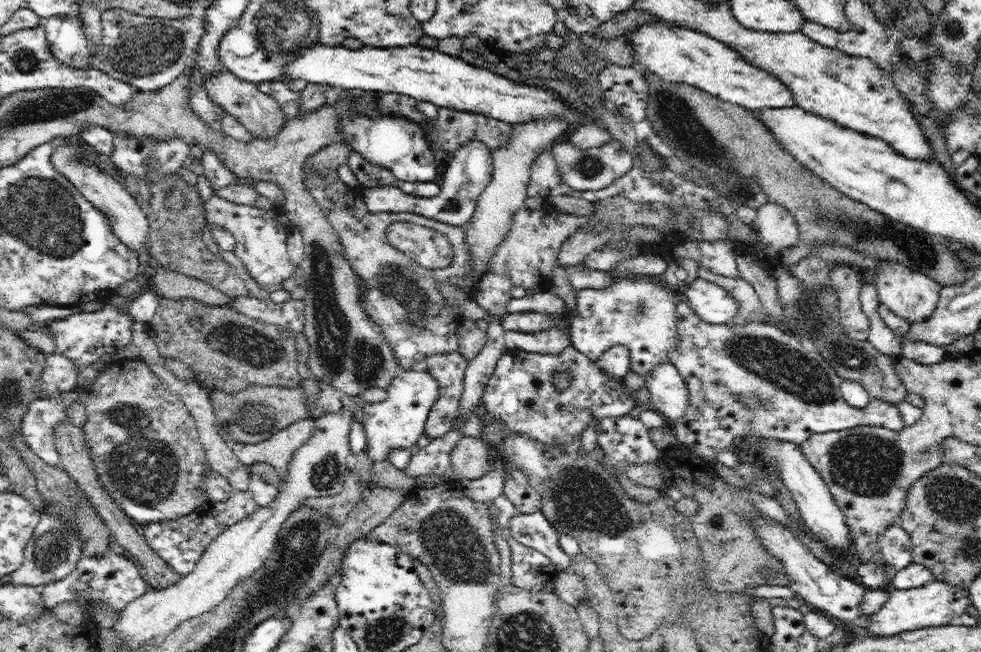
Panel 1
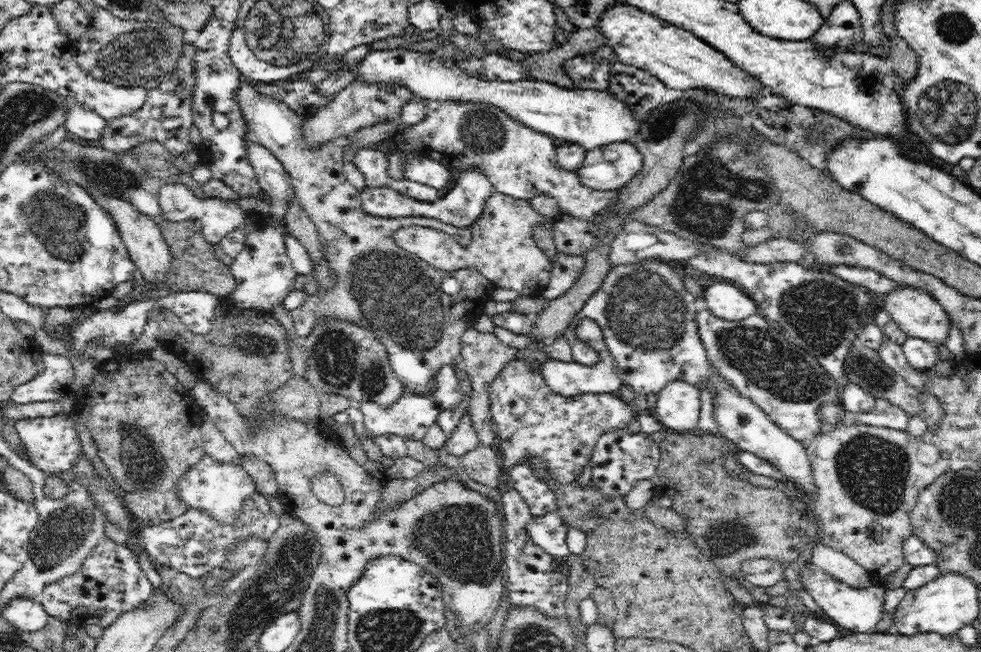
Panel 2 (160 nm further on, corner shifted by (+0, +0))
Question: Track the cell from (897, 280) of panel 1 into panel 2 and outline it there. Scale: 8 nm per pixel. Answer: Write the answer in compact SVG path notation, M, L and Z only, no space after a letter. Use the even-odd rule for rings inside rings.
M900 284L896 291L882 296L880 302L884 310L892 317L892 320L912 338L921 338L937 345L942 344L948 338L950 321L944 308L926 291L916 289L908 284Z

